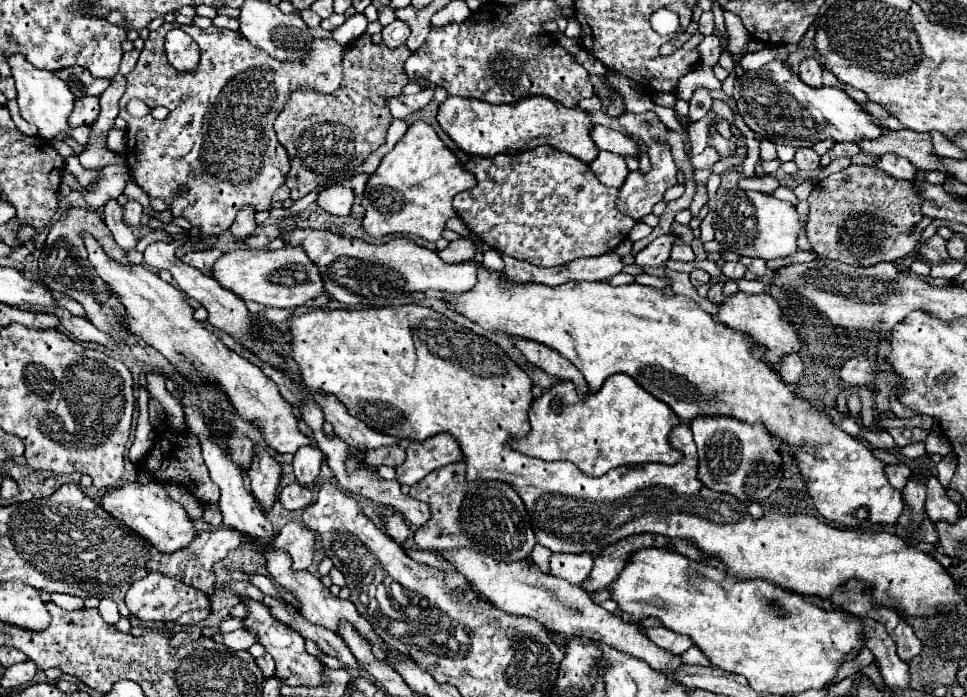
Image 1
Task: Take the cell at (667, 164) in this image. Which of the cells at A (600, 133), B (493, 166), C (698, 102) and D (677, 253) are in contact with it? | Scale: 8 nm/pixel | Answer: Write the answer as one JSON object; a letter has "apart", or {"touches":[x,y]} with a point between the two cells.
{"A":{"touches":[630,136]},"B":{"touches":[622,211]},"C":"apart","D":"apart"}

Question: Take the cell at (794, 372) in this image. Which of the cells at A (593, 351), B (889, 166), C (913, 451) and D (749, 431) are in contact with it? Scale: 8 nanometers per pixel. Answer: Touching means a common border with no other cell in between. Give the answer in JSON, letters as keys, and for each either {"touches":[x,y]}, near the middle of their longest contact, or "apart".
{"A":{"touches":[783,379]},"B":"apart","C":"apart","D":"apart"}

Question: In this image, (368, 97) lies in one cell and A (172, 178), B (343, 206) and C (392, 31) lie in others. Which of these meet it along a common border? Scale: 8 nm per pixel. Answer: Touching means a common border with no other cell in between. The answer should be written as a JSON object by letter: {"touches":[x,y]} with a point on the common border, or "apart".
{"A":{"touches":[287,102]},"B":{"touches":[331,184]},"C":{"touches":[390,47]}}

